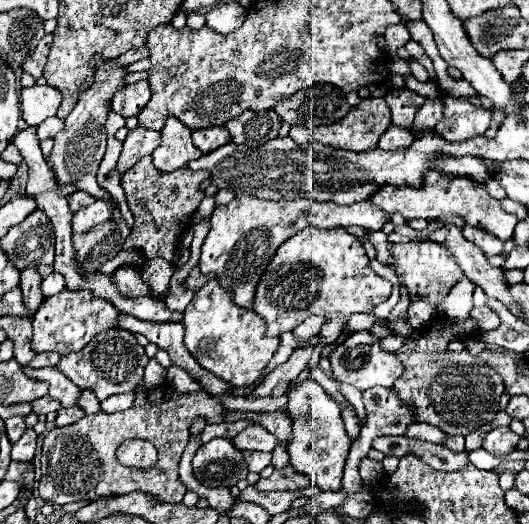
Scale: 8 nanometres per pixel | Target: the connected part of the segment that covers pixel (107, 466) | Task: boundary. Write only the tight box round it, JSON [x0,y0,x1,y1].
[39,381,225,505]

